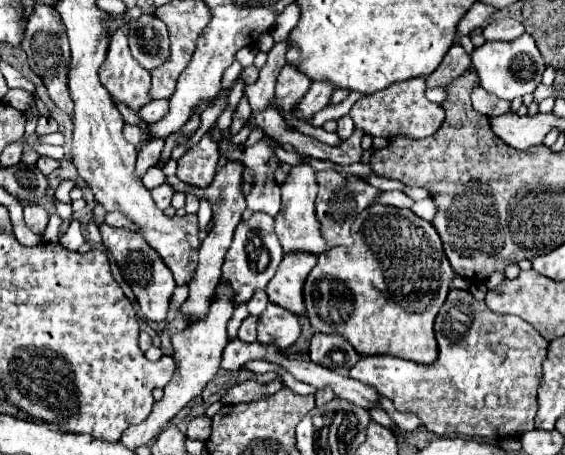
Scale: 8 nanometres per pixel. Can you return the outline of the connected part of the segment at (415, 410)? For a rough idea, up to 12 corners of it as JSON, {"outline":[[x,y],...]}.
{"outline":[[451,289],[439,359],[353,379],[439,437],[533,429],[549,343]]}

